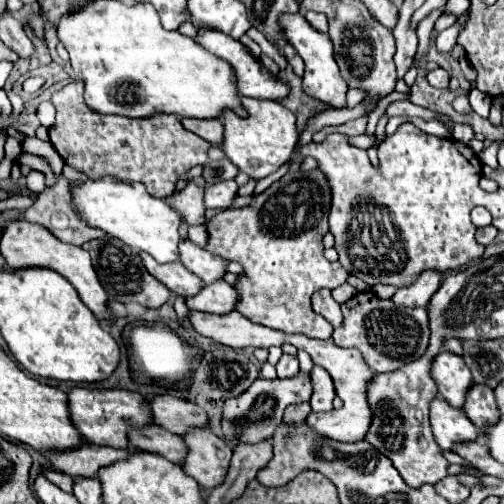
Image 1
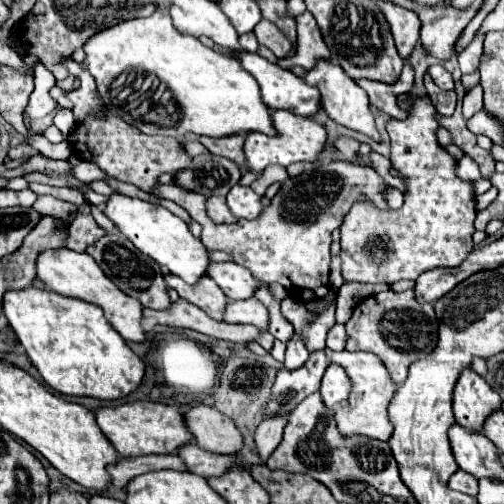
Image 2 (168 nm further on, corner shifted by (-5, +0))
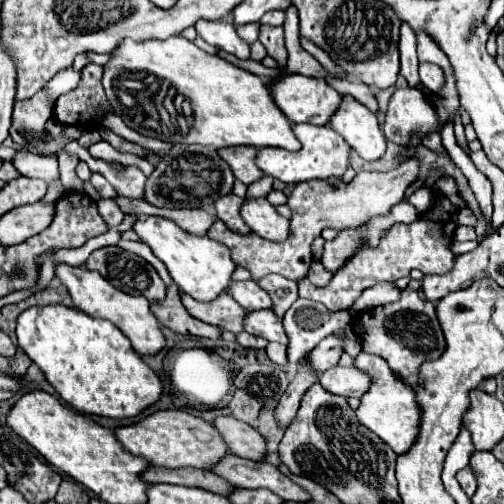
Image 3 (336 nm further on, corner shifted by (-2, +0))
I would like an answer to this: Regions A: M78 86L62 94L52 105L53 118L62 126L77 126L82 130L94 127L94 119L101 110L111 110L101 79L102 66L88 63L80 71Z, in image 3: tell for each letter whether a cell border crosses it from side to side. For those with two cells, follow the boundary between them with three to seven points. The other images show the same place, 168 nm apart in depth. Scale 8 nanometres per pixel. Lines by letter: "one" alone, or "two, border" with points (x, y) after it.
A: one

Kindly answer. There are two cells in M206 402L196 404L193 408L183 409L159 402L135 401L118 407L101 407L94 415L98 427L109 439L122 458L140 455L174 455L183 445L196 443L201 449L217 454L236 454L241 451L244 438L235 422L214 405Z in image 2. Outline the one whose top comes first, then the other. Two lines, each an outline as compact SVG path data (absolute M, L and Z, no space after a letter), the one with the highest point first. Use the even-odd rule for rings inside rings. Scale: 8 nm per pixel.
M135 401L118 407L101 407L95 413L98 427L122 458L140 455L174 455L183 445L194 442L183 409L159 402Z
M206 402L185 409L184 416L189 432L193 433L194 443L201 449L217 454L236 454L241 451L244 438L235 422L214 405Z

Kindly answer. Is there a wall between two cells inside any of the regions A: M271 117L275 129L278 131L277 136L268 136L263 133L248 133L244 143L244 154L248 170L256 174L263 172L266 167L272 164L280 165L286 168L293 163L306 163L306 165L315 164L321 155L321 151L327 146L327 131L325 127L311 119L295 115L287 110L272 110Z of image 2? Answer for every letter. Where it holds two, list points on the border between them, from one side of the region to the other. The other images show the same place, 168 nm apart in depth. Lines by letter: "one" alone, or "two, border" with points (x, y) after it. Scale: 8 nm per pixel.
A: one

